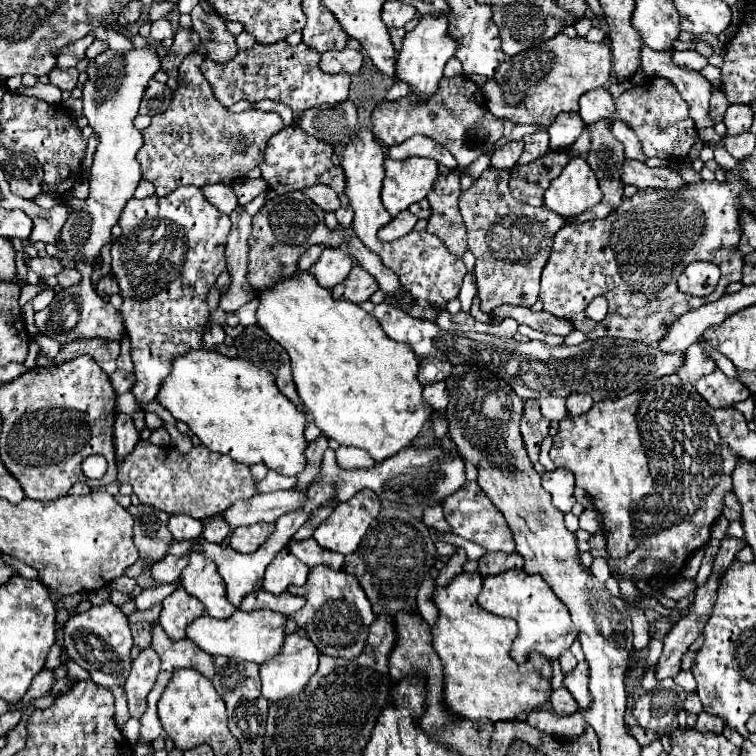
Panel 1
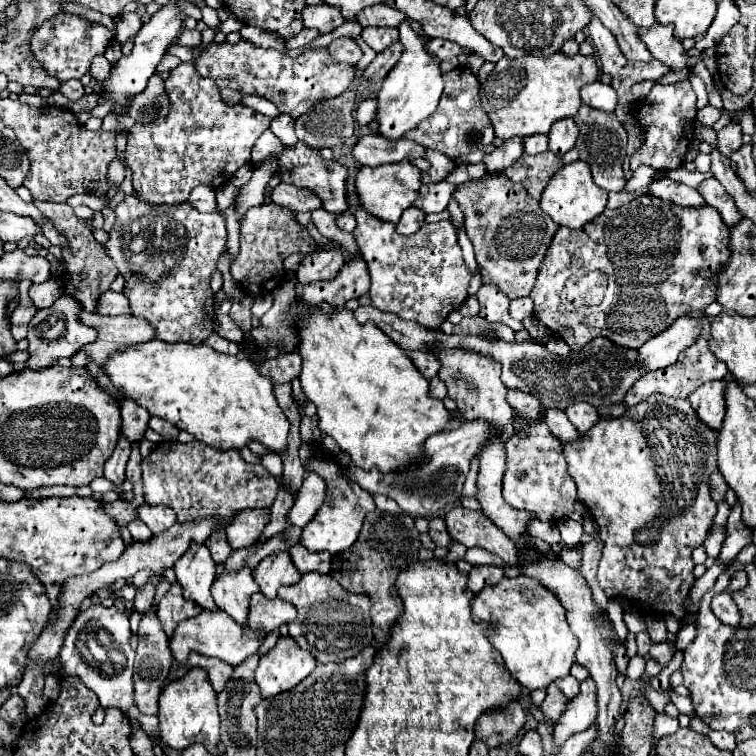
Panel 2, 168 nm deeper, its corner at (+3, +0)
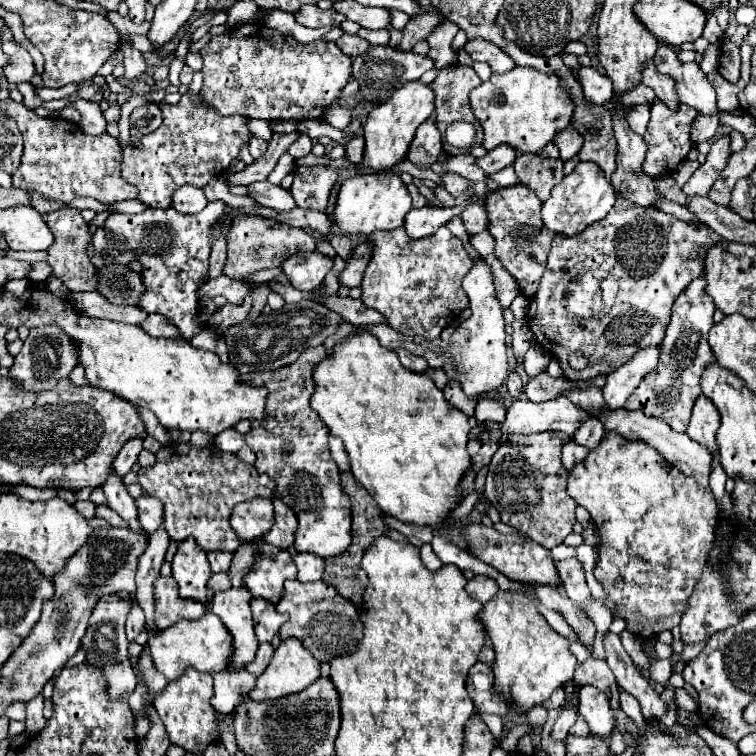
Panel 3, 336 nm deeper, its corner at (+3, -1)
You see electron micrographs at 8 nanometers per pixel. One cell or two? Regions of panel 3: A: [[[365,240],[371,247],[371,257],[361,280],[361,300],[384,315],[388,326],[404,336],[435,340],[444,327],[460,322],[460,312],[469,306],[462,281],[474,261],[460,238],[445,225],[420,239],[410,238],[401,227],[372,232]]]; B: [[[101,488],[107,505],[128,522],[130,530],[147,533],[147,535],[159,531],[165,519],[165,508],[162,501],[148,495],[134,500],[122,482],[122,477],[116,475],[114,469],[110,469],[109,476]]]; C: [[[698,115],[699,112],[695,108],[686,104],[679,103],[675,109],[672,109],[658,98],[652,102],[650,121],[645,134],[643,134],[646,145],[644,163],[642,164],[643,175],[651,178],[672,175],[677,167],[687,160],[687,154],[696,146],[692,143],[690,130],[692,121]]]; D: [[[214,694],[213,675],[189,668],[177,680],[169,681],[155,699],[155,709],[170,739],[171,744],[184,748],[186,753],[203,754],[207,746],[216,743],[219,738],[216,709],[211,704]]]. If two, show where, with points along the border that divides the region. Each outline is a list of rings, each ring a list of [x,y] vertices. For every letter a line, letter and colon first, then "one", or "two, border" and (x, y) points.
A: one
B: two, border (135, 500), (137, 517), (140, 527), (144, 532)
C: one
D: one

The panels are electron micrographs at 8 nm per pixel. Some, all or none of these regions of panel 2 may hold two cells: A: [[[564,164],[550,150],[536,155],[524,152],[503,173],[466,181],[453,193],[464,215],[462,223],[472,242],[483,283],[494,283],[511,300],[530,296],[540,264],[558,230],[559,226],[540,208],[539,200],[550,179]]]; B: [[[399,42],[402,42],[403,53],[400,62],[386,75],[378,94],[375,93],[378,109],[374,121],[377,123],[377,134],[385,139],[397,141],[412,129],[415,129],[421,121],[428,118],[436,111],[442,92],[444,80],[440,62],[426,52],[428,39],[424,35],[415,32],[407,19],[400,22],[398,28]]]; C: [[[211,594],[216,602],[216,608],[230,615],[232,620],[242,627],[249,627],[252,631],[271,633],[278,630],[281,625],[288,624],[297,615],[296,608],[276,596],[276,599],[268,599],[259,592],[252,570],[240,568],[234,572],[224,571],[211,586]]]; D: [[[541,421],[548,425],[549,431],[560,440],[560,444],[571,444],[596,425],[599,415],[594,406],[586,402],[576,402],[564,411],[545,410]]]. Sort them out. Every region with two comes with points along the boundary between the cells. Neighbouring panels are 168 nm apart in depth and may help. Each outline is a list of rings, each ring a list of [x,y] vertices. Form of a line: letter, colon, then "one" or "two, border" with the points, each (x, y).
A: two, border (503, 173), (512, 181), (518, 182), (532, 197), (538, 200)
B: one
C: two, border (258, 592), (249, 600), (247, 626)
D: two, border (564, 411), (571, 424), (581, 434)

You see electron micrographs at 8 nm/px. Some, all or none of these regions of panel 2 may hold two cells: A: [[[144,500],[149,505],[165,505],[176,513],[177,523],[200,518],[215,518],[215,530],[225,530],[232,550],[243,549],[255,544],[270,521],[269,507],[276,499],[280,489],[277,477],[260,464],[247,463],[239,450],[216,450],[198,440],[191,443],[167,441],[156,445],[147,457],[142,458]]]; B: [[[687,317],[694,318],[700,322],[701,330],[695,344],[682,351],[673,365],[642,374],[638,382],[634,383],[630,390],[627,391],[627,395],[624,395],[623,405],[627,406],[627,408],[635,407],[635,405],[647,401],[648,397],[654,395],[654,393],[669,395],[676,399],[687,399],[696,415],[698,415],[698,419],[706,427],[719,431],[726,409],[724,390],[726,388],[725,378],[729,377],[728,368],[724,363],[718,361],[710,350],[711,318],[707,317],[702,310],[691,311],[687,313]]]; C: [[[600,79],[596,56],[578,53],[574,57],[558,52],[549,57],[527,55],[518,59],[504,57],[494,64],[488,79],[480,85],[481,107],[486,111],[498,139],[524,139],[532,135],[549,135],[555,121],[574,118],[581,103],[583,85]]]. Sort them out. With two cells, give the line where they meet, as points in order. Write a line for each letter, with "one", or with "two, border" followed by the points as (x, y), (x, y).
A: two, border (268, 508), (243, 507), (239, 509), (232, 516), (232, 520), (225, 530)
B: two, border (724, 379), (704, 382), (687, 398)
C: one

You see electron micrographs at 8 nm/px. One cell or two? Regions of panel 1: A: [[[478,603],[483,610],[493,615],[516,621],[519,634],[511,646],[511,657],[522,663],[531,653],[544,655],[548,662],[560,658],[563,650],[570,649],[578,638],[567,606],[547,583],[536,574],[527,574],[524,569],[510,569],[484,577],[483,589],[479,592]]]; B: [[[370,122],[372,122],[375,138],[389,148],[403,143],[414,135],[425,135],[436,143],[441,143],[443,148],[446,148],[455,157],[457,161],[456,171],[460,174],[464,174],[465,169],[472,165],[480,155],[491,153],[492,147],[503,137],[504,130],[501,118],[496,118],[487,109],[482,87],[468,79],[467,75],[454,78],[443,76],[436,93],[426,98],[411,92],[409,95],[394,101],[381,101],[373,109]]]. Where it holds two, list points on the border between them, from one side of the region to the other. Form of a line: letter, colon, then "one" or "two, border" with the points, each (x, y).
A: one
B: one

